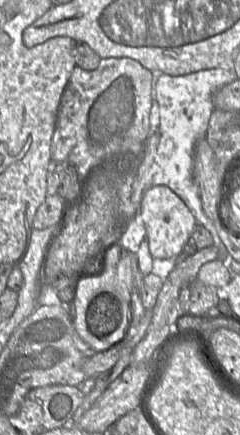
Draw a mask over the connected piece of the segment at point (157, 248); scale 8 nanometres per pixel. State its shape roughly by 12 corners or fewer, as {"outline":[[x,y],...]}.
{"outline":[[165,185],[141,202],[150,253],[162,264],[183,252],[197,221]]}

